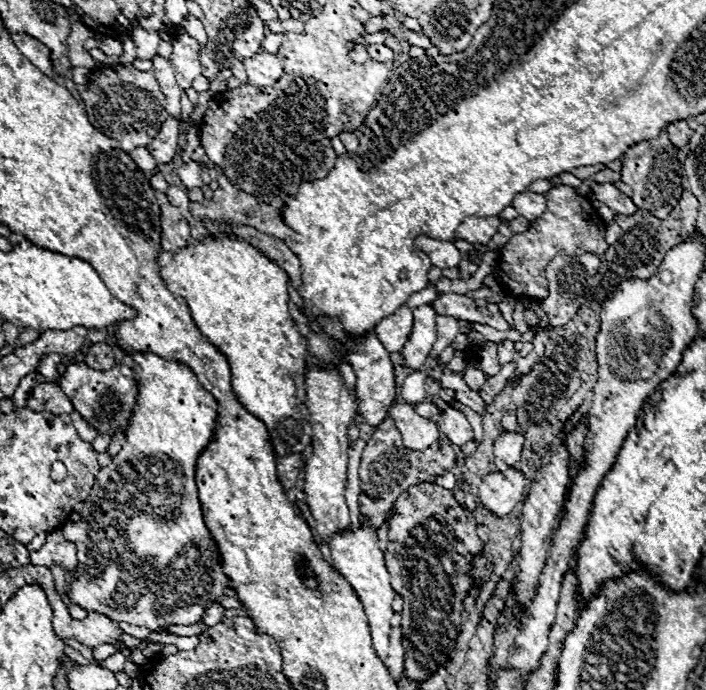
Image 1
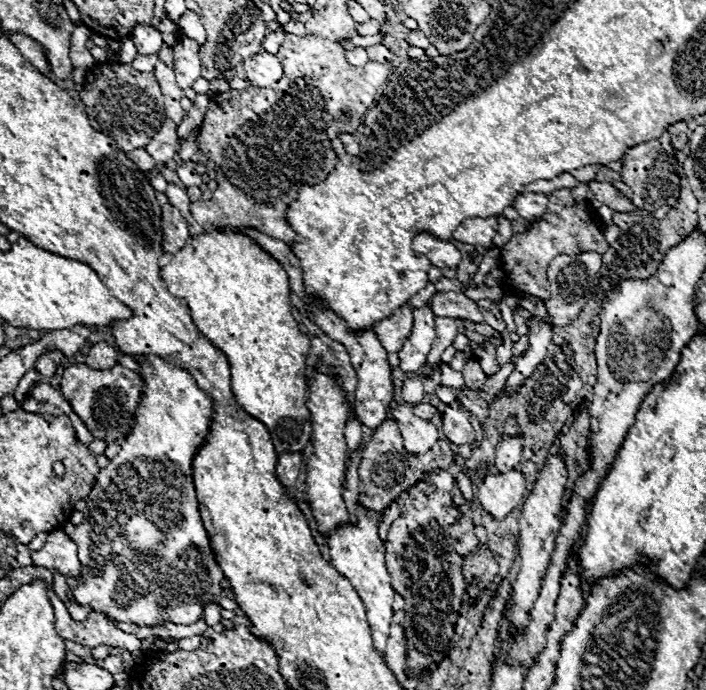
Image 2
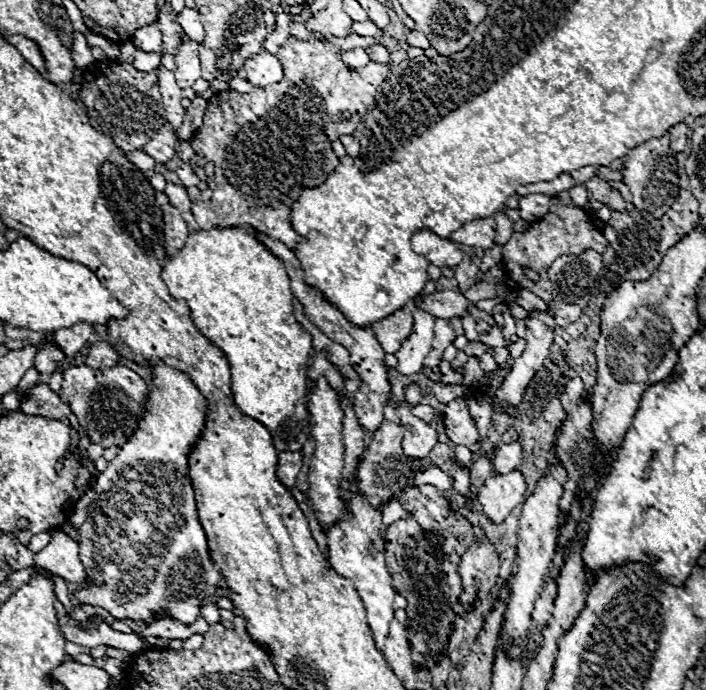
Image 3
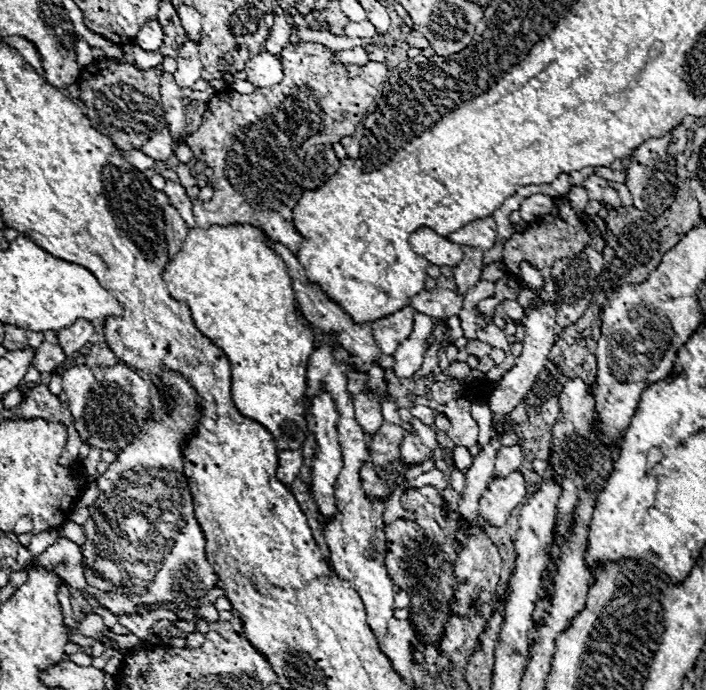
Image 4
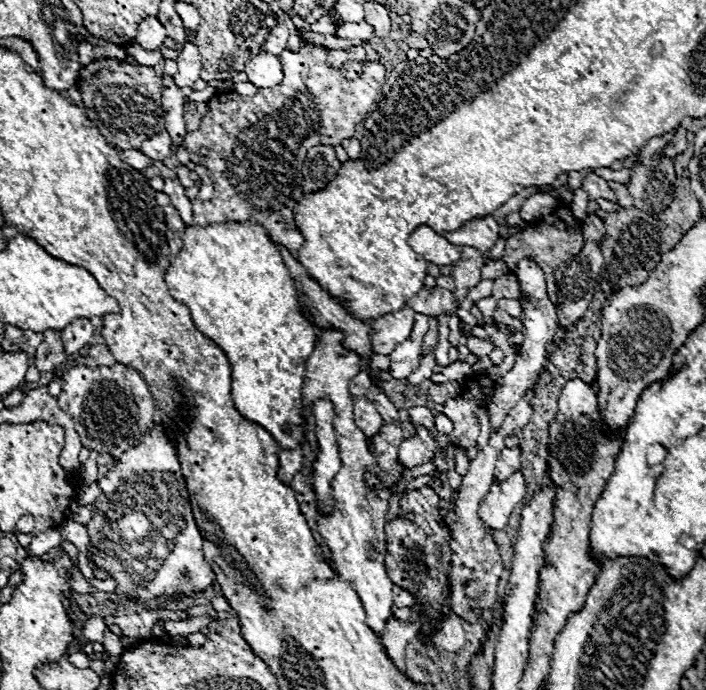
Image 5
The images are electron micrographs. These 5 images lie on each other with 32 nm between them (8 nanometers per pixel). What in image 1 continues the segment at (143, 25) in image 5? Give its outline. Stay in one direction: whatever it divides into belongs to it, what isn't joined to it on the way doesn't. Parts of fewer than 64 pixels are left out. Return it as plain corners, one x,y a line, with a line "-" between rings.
134,28
132,30
132,42
136,46
136,56
142,60
148,60
156,54
160,36
156,30
144,30
144,28

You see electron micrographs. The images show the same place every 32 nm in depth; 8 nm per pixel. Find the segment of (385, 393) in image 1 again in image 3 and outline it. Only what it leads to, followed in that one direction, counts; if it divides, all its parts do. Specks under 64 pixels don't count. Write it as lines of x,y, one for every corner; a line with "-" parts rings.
258,232
256,236
258,236
258,240
260,240
276,258
282,260
282,264
284,264
284,268
286,268
290,280
292,280
292,292
294,292
294,296
304,304
304,314
306,314
306,318
308,318
312,324
316,324
328,338
332,338
334,342
342,344
342,346
350,352
352,366
354,366
354,370
356,370
356,372
360,374
360,378
362,378
362,384
360,384
360,388
358,388
358,392
354,394
354,400
352,400
352,402
354,402
356,418
358,418
358,422
360,422
364,428
368,428
370,432
378,430
378,426
384,422
384,406
386,406
388,400
392,398
392,386
390,386
390,380
388,380
388,366
384,364
384,356
386,356
386,354
382,352
382,346
378,344
378,340
374,340
372,328
354,328
354,326
350,326
348,320
346,320
332,304
328,304
328,302
322,298
322,294
318,294
316,290
310,290
310,288
306,286
306,282
304,282
304,270
302,270
298,258
294,256
294,252
292,252
290,248
286,248
286,244
282,244
280,240
274,240
274,238
266,236
266,234
260,234
260,232

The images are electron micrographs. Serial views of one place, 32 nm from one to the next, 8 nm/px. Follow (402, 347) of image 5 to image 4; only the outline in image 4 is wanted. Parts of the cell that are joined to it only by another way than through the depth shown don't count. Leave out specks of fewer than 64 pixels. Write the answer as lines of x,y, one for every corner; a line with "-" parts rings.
414,312
414,332
410,340
402,342
402,348
394,352
396,364
392,366
396,376
410,378
414,372
420,370
422,360
430,348
430,338
432,338
432,328
434,328
434,318
426,316
424,312

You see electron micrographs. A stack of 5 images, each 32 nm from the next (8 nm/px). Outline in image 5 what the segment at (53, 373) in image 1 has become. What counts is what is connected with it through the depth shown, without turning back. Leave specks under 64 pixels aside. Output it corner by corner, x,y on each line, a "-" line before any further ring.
56,330
44,332
44,342
36,350
36,356
34,356
34,366
40,372
54,372
54,368
60,366
66,360
66,352
60,348
58,338
60,336
58,336

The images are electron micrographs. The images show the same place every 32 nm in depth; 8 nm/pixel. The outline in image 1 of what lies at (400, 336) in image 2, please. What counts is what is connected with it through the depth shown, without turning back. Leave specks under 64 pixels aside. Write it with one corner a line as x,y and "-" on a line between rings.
402,306
394,314
382,318
376,324
374,332
388,352
400,352
412,332
412,322
412,310
408,306

